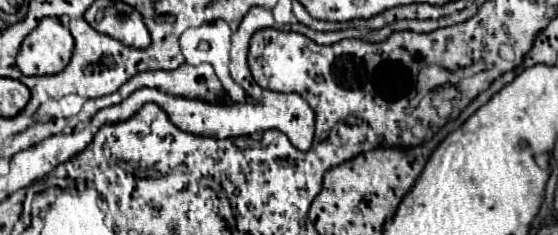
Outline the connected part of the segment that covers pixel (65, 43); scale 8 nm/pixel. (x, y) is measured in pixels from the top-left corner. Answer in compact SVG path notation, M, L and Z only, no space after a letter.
M42 18L20 44L16 64L24 76L58 74L70 60L74 38L58 18Z

